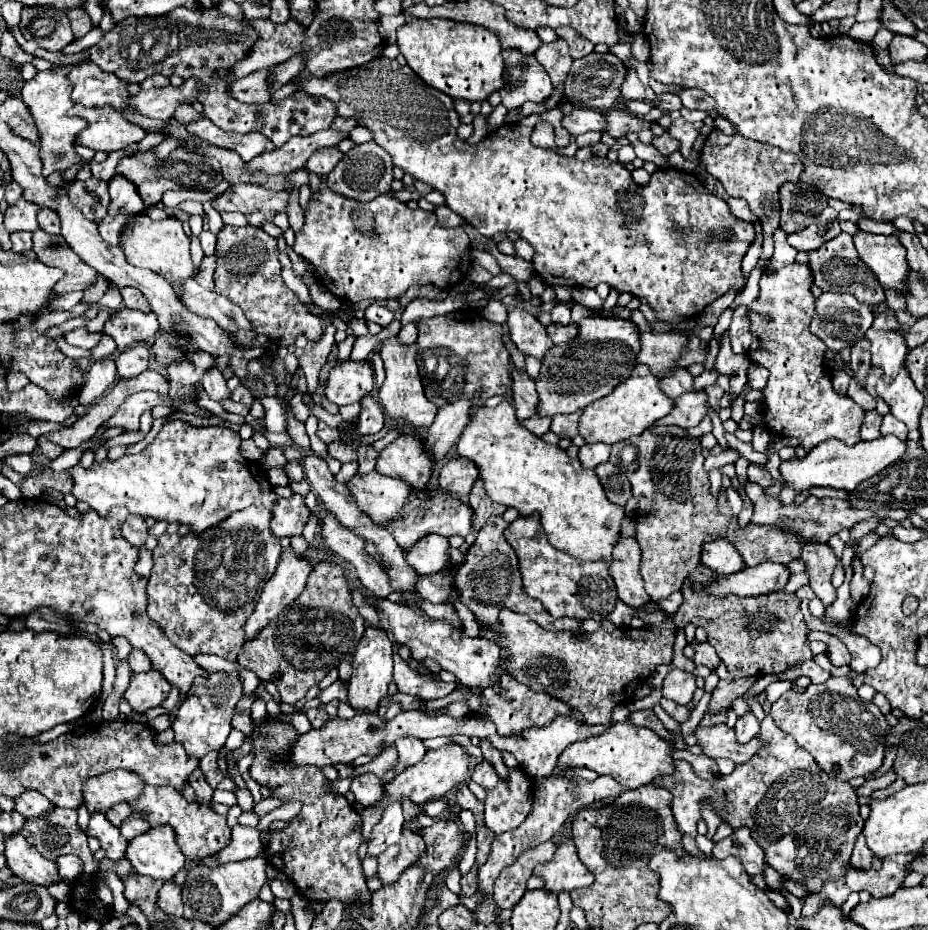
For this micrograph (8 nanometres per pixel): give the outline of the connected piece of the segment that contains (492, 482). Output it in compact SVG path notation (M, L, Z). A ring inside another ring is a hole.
M501 402L495 408L473 404L473 410L457 452L477 464L489 498L515 508L521 516L537 512L547 540L557 550L577 560L605 560L611 564L613 548L621 538L625 510L609 502L595 472L585 470L577 458L569 458L561 448L525 430L511 402Z

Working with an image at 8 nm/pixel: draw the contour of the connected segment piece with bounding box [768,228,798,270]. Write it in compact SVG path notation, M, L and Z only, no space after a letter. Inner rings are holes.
M778 228L773 234L774 253L768 268L777 270L795 261L798 251L787 242L787 234Z

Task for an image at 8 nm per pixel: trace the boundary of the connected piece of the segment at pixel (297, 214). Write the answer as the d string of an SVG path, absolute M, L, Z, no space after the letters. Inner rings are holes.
M289 190L289 206L287 206L287 216L289 216L289 226L299 232L303 226L303 210L299 206L299 190Z

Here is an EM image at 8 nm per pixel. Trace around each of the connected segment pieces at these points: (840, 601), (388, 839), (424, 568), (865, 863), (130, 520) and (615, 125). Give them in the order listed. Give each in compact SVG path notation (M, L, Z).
M847 566L845 568L845 579L843 584L836 589L837 598L829 608L825 611L823 621L830 623L837 623L844 619L852 618L855 615L857 608L850 596L850 582L853 577L853 568Z
M395 802L385 808L383 818L373 826L371 838L367 842L367 854L377 858L385 848L393 846L397 838L401 838L401 830L403 830L403 812L401 804Z
M431 534L421 538L409 554L405 554L409 566L413 566L419 574L433 574L443 570L449 564L449 540L439 534Z
M861 834L855 842L855 848L853 848L853 856L851 856L851 864L853 868L871 868L871 860L873 860L873 852L869 850L867 842L865 842L865 836Z
M129 514L125 524L121 526L121 534L123 538L133 544L133 546L141 546L147 538L147 524L145 518L141 518L139 514Z
M609 110L609 112L605 114L605 122L607 122L605 132L607 132L609 136L613 136L613 138L623 138L623 136L625 136L627 132L631 132L631 130L635 130L635 132L645 130L645 128L649 128L649 124L651 124L651 122L645 122L645 120L635 118L633 114L629 114L629 112L625 112L625 110Z

